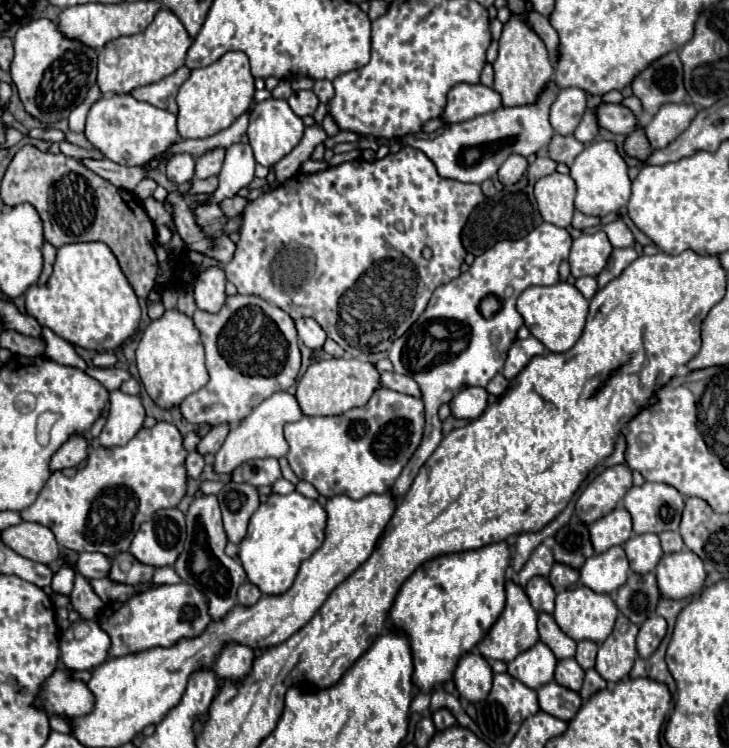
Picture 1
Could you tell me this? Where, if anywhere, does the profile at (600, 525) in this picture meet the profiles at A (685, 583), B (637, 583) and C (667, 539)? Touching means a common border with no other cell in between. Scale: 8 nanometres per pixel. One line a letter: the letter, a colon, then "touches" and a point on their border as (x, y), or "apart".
A: apart
B: apart
C: apart

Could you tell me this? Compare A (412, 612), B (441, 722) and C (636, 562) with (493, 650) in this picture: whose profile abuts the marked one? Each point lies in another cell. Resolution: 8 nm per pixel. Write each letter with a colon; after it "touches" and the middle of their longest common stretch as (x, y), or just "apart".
A: touches (497, 618)
B: apart
C: apart

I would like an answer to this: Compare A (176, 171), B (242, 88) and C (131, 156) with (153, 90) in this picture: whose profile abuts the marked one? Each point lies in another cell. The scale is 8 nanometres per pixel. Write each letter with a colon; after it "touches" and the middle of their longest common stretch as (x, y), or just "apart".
A: apart
B: touches (178, 91)
C: touches (152, 105)

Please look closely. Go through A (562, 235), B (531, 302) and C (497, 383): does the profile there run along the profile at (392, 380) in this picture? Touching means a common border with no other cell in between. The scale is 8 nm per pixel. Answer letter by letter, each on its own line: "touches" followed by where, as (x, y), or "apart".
A: touches (409, 377)
B: apart
C: apart

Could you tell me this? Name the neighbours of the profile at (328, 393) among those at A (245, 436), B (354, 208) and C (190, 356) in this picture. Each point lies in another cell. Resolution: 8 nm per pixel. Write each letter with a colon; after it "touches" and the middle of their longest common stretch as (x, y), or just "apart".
A: touches (299, 405)
B: touches (353, 357)
C: apart

